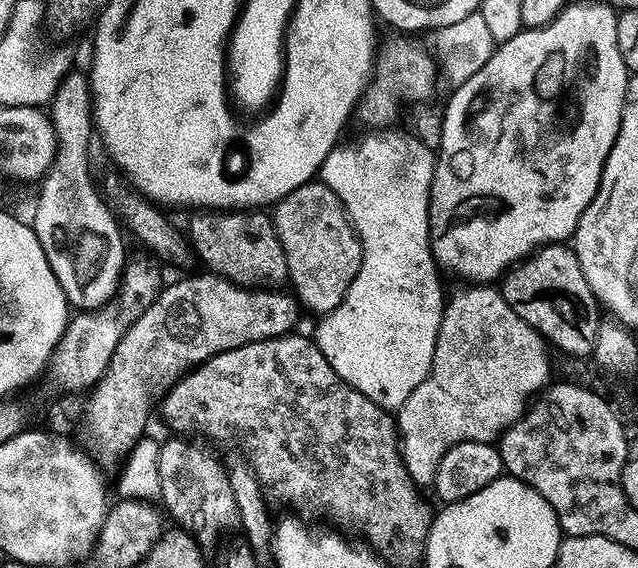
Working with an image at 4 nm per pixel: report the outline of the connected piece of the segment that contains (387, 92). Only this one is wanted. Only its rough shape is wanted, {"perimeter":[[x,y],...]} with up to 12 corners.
{"perimeter":[[416,38],[380,44],[359,115],[385,129],[397,99],[421,103],[439,63]]}

